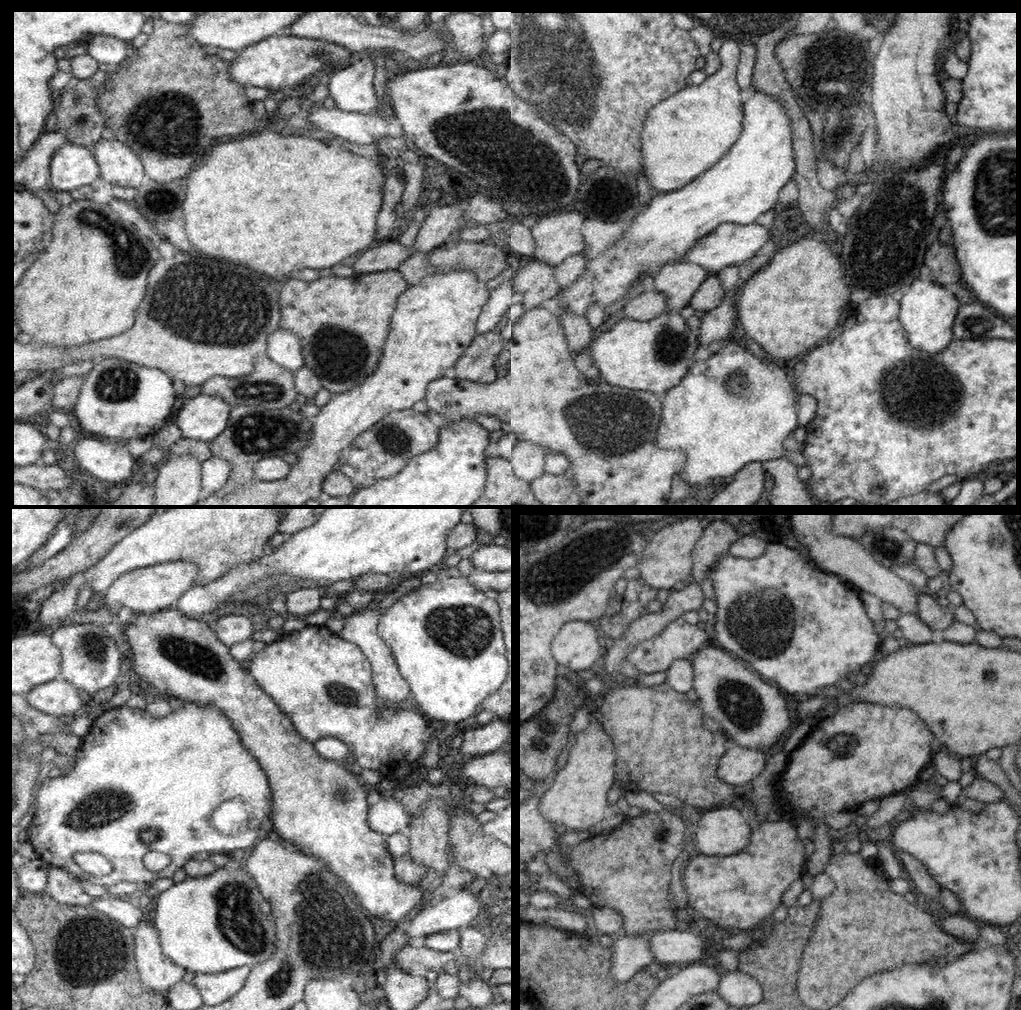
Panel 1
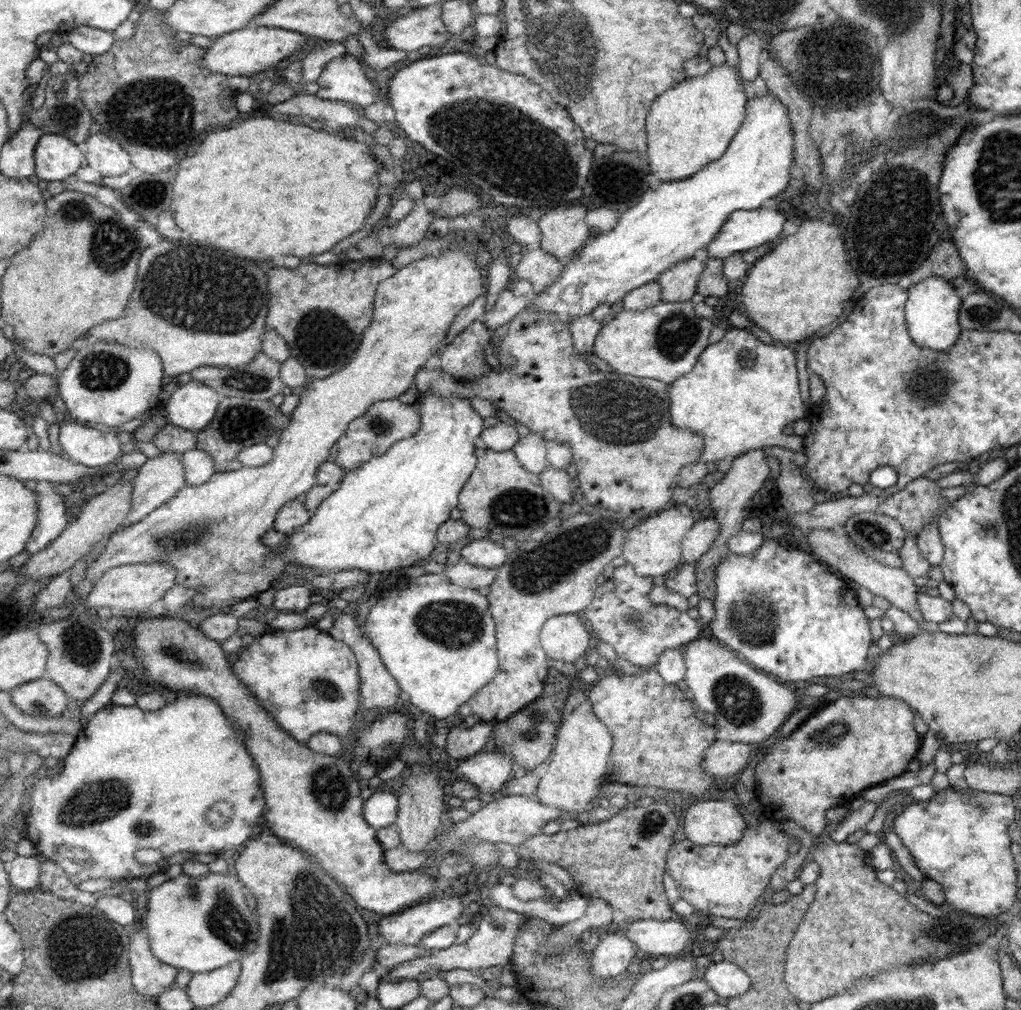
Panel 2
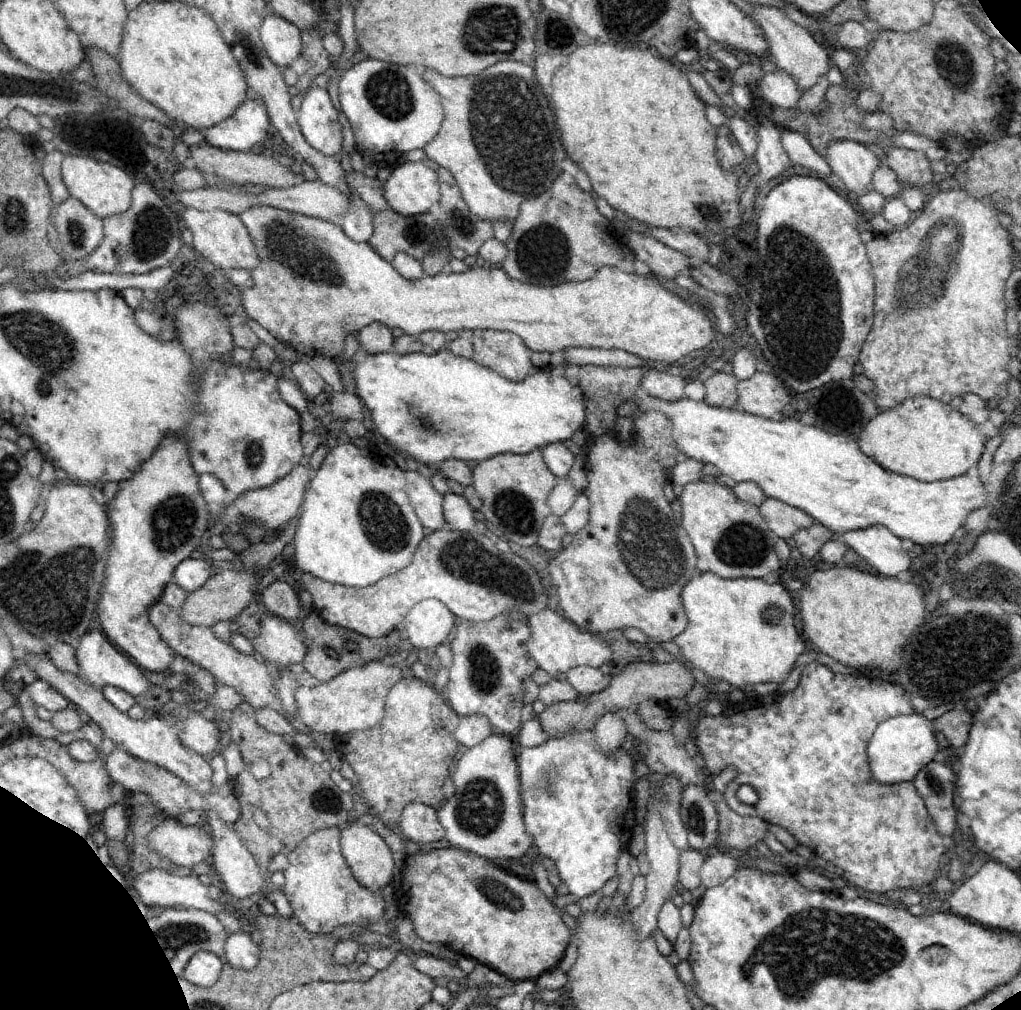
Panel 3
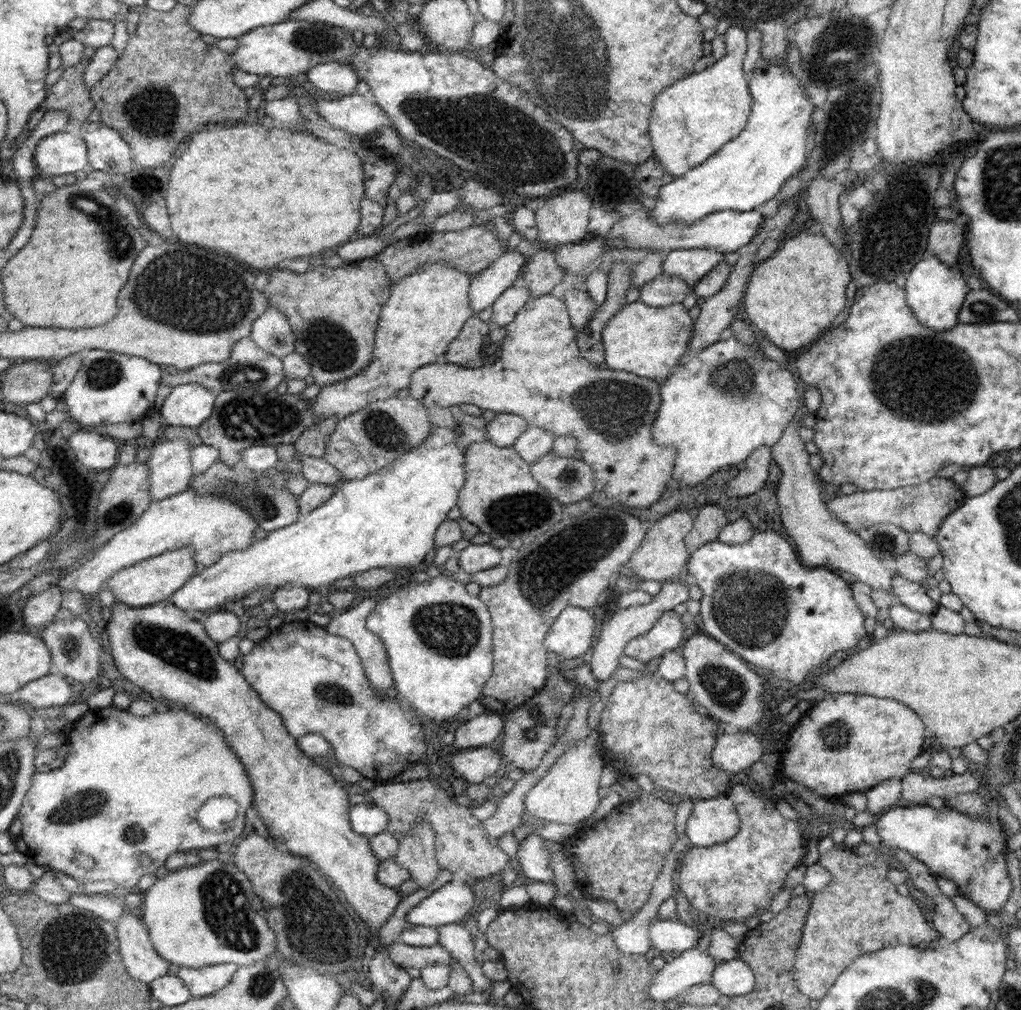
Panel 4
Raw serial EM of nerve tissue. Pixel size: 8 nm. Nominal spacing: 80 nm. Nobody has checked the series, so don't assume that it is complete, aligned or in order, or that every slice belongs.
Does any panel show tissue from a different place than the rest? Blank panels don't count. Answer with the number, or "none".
none

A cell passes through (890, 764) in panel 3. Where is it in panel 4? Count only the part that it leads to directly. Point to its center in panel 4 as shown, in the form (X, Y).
(935, 294)

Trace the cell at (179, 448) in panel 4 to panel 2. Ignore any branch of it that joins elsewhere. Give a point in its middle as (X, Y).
(158, 482)

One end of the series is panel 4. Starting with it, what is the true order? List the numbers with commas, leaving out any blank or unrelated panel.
4, 1, 2, 3

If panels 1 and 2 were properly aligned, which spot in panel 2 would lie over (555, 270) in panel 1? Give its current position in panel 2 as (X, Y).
(560, 257)

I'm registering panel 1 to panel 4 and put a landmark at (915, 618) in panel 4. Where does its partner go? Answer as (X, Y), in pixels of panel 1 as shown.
(924, 628)

